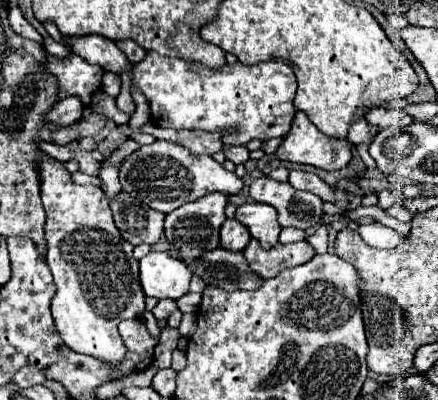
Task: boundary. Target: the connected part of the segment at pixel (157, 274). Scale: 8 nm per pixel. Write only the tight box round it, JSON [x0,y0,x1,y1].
[139,252,191,300]

